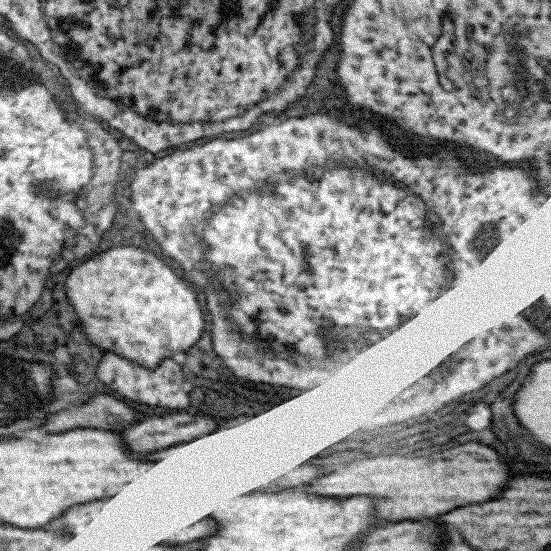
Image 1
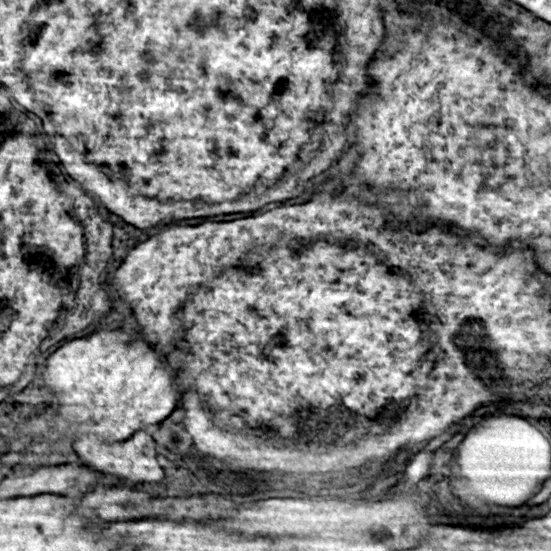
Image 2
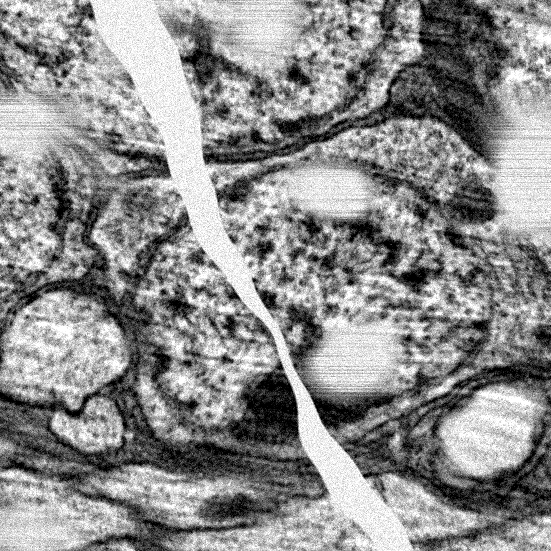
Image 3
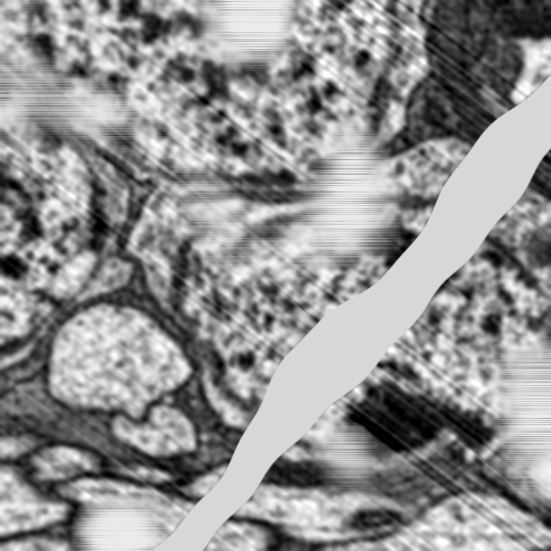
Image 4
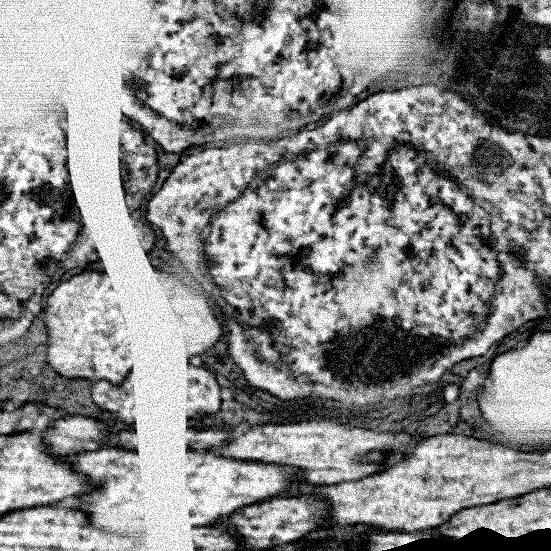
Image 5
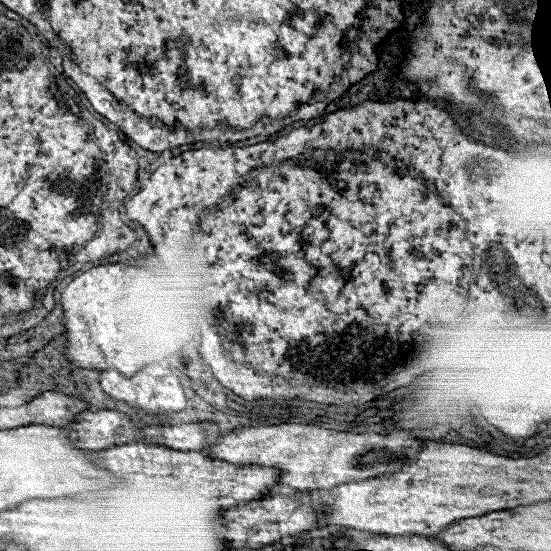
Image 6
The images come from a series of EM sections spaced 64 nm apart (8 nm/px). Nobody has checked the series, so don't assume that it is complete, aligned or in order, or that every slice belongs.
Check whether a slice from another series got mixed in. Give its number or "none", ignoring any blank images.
none

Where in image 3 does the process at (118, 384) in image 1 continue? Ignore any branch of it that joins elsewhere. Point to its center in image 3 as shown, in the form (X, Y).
(97, 429)

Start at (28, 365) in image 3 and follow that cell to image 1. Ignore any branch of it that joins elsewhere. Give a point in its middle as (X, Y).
(134, 303)

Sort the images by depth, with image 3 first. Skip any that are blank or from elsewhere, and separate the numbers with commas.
3, 4, 5, 6, 2, 1

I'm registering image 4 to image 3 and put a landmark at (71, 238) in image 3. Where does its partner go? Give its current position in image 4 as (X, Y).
(108, 254)

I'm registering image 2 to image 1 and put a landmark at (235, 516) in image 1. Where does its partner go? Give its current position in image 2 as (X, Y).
(164, 540)

